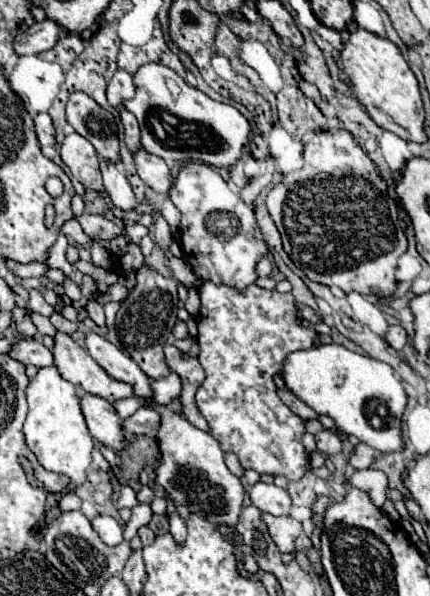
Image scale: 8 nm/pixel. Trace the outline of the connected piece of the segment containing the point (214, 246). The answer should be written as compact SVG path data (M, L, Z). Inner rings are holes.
M197 161L183 163L177 171L177 177L173 177L171 181L169 199L181 211L179 243L183 249L183 259L193 267L193 273L197 277L201 277L203 281L211 281L217 285L221 283L237 289L243 289L257 279L255 265L263 255L267 255L267 245L259 233L253 211L241 201L239 195L233 195L229 185L213 167ZM223 209L233 213L239 221L237 235L233 239L217 239L209 235L205 229L205 217L211 211L223 211Z

